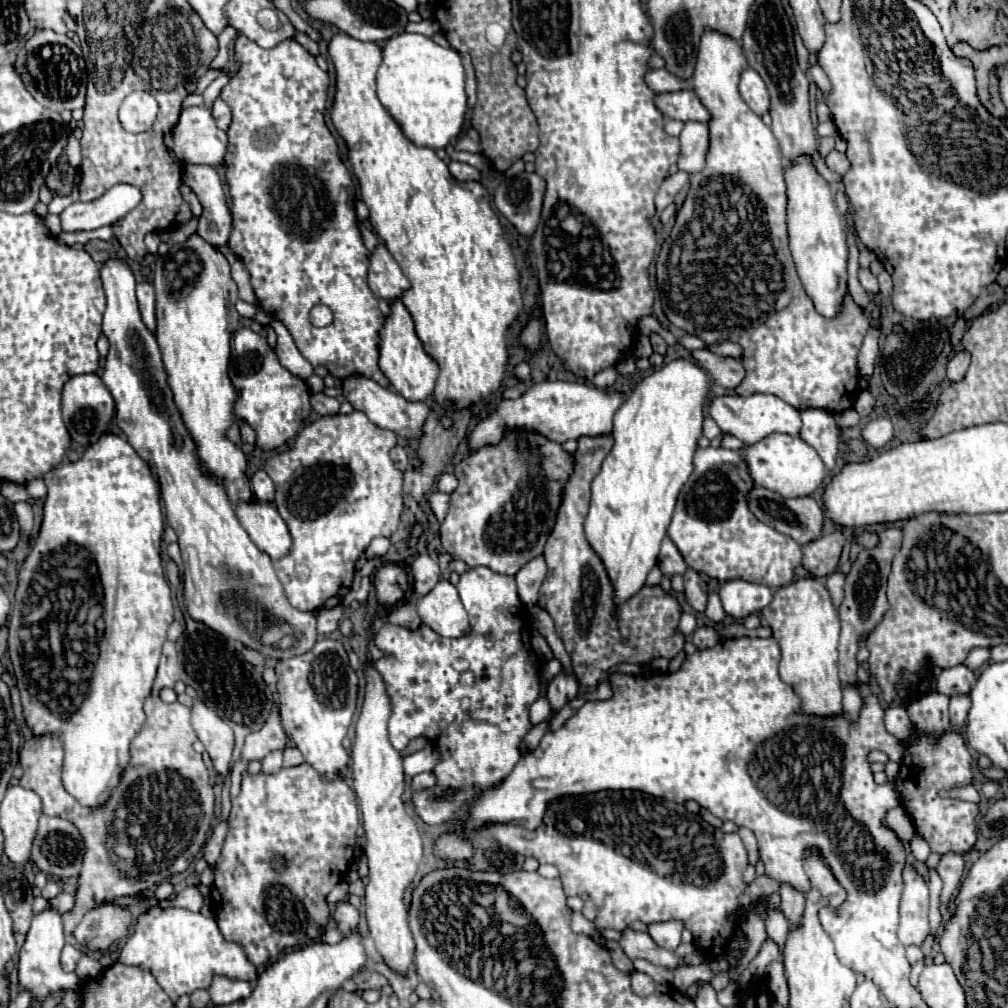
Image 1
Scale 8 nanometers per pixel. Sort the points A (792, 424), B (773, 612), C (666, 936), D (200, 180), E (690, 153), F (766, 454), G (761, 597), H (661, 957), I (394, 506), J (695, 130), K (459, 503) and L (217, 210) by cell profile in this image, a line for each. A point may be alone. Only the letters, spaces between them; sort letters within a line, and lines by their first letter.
A
B
C
D L
E J
F
G
H
I
K

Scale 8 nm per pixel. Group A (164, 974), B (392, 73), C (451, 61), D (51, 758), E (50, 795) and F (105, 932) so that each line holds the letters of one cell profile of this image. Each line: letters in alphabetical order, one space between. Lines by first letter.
A
B C
D E
F

